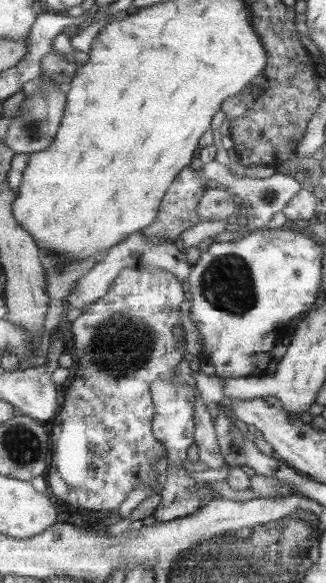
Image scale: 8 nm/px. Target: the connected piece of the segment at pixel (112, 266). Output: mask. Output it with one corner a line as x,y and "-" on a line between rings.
142,231
131,234
126,240
112,247
106,256
104,256
93,269
81,276
77,284
74,285
73,292
66,297
66,311
79,309
83,311
89,305
96,304
98,300
107,295
108,289
112,287
113,280
125,268
140,268
145,264
157,266
174,273
178,280
182,283
187,282
193,271
193,265
187,261
185,251
180,247
179,243
152,243

